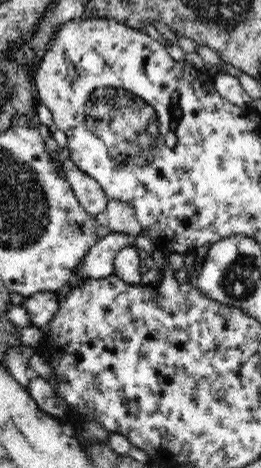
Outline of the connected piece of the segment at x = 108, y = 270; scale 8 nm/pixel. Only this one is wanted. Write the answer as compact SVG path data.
M108 234L98 239L76 270L77 282L112 275L116 254L128 246L135 246L135 238L126 234Z

